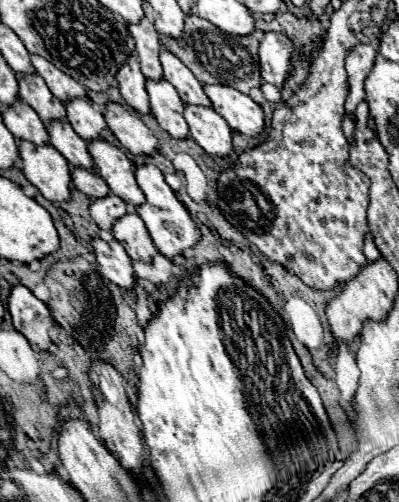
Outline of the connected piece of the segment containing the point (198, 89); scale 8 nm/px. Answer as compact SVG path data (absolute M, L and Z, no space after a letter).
M162 50L160 62L164 68L164 78L178 90L184 104L210 106L210 100L202 90L202 82L198 82L194 74L174 54L170 54L168 50Z

